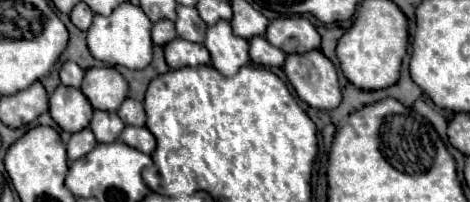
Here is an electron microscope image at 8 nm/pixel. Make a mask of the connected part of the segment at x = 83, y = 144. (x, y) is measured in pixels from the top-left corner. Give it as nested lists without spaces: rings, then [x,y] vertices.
[[[83,129],[71,135],[69,143],[67,143],[67,159],[69,161],[77,161],[81,157],[85,157],[89,151],[93,151],[97,145],[97,139],[93,135],[91,129]]]

